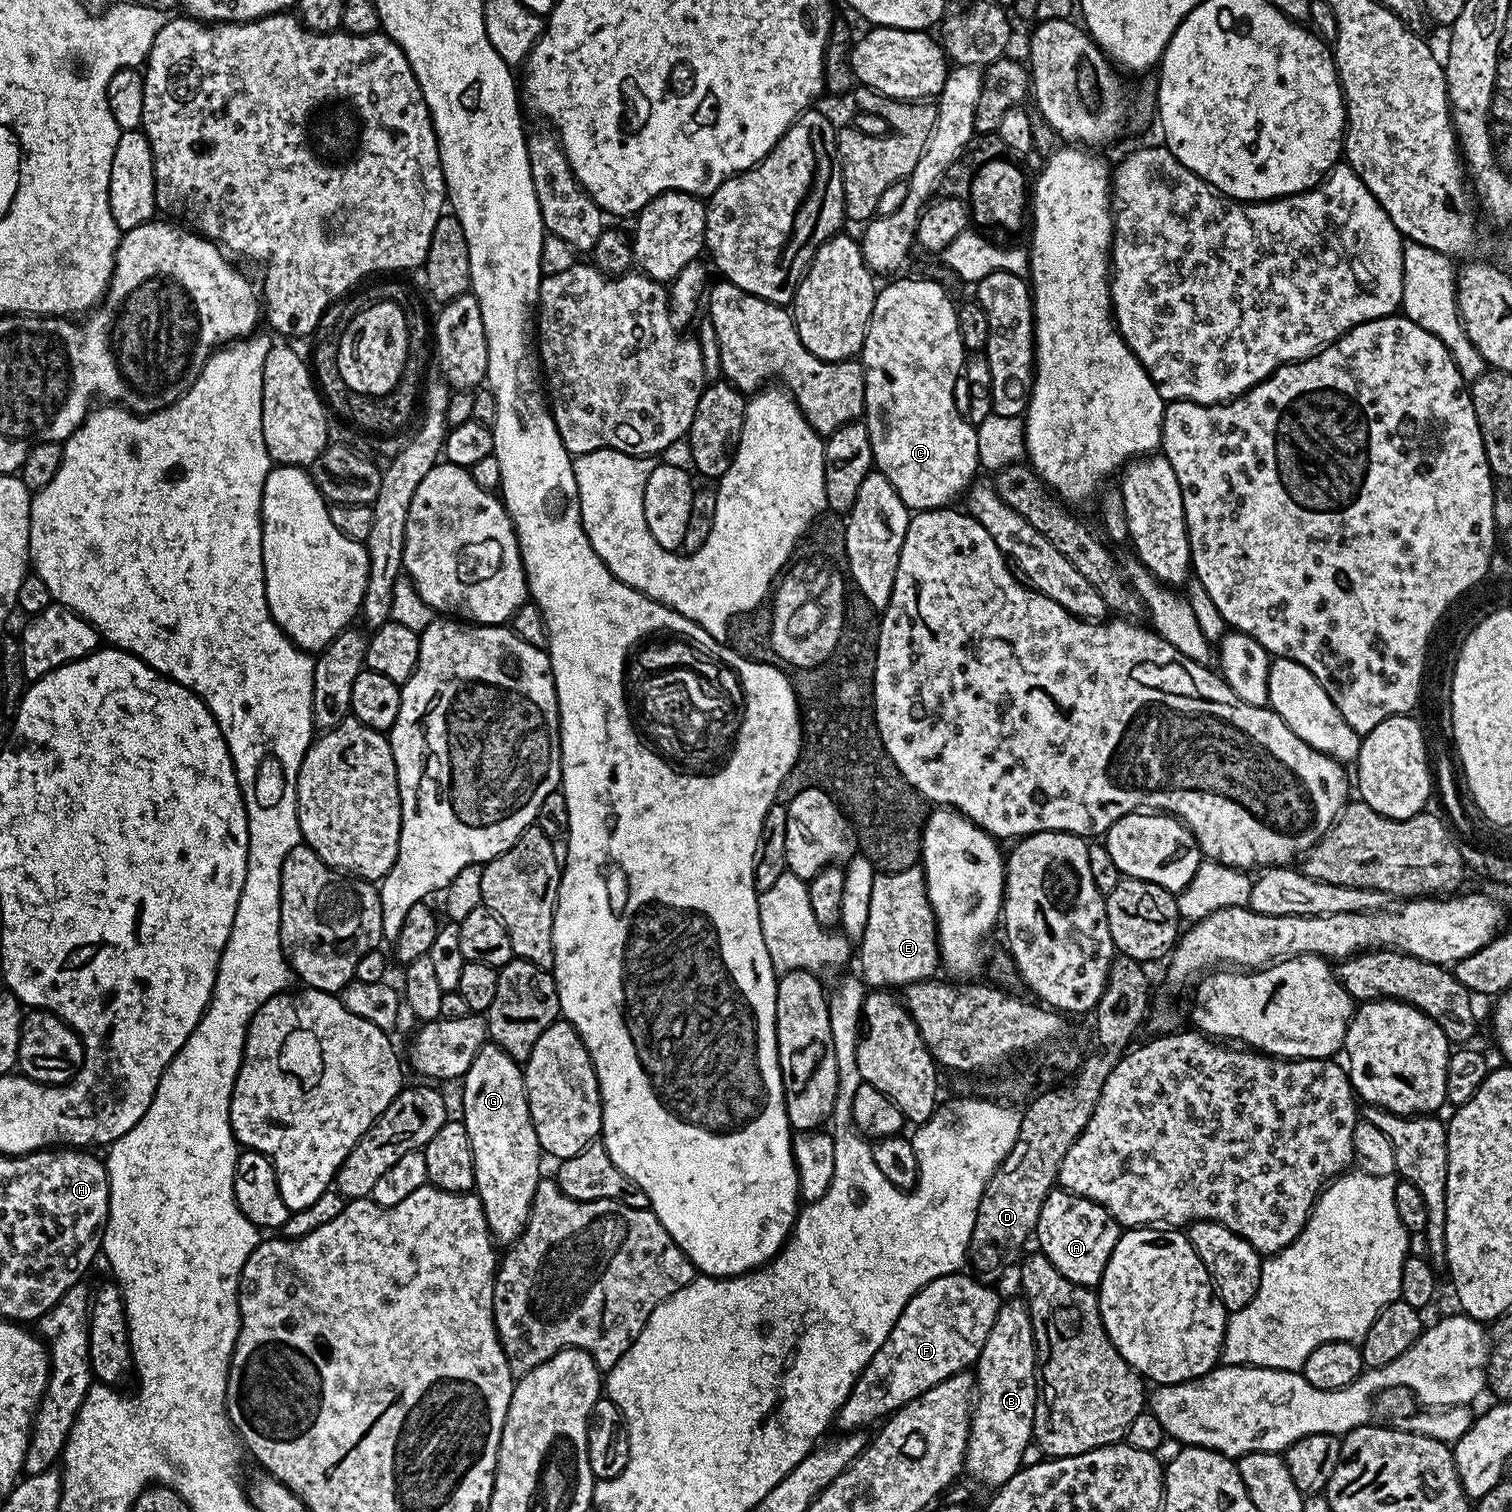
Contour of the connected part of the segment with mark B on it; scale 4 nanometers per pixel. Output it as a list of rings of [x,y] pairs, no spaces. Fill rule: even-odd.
[[[1005,1299],[1000,1305],[994,1326],[990,1326],[990,1334],[986,1342],[980,1347],[980,1356],[974,1365],[975,1396],[972,1405],[972,1422],[968,1426],[968,1445],[964,1451],[963,1471],[969,1472],[978,1483],[989,1484],[989,1489],[995,1490],[1005,1484],[1014,1473],[1020,1471],[1025,1463],[1024,1455],[1028,1452],[1028,1444],[1030,1448],[1034,1440],[1032,1427],[1036,1413],[1037,1391],[1036,1339],[1030,1310],[1023,1299]]]

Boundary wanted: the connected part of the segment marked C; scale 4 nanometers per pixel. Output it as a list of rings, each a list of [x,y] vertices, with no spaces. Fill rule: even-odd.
[[[896,280],[877,291],[864,339],[862,420],[870,434],[872,463],[913,513],[947,508],[956,502],[952,500],[961,499],[980,468],[978,434],[965,413],[956,409],[956,384],[958,388],[966,359],[956,309],[947,290],[936,280]]]

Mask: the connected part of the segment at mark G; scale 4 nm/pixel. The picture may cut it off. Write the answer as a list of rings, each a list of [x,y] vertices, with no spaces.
[[[489,1042],[478,1050],[478,1058],[470,1062],[470,1070],[466,1070],[462,1077],[463,1084],[462,1119],[474,1150],[474,1192],[482,1202],[493,1241],[500,1246],[510,1246],[522,1234],[530,1218],[534,1190],[538,1190],[538,1182],[542,1178],[542,1149],[530,1118],[524,1070],[517,1060],[506,1054],[506,1050]]]

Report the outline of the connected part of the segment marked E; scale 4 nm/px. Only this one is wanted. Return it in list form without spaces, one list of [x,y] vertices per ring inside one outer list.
[[[921,865],[904,871],[875,873],[868,922],[858,942],[858,956],[859,952],[859,971],[870,988],[892,988],[896,986],[894,984],[907,986],[937,975],[936,970],[940,968],[939,936]]]

